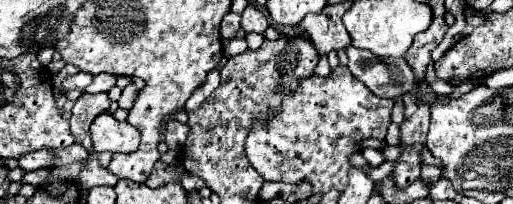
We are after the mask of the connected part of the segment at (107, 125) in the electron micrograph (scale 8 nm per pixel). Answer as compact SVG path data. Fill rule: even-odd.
M103 112L91 124L91 138L97 152L133 152L139 148L141 132L129 122L119 122L113 114Z

